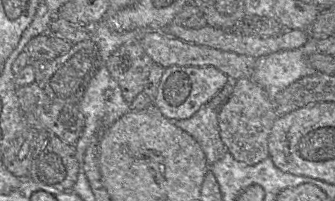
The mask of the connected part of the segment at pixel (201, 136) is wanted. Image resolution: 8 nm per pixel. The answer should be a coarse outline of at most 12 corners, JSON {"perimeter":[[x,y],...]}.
{"perimeter":[[204,104],[171,121],[197,141],[208,167],[226,153],[218,111]]}

